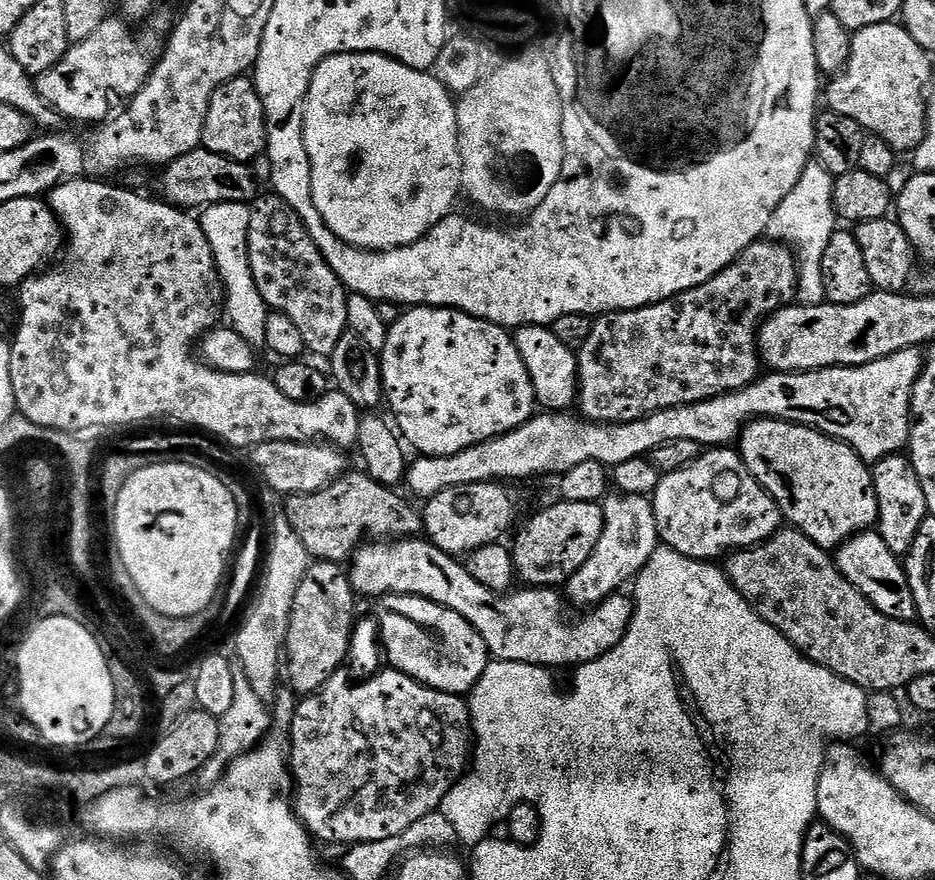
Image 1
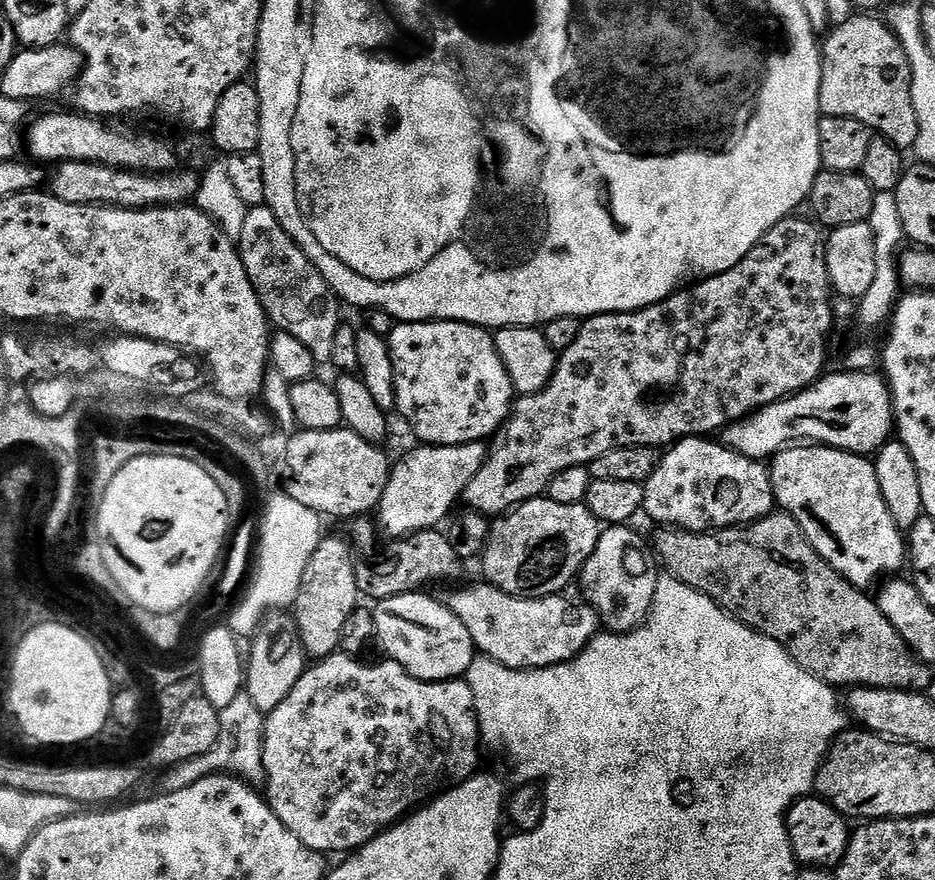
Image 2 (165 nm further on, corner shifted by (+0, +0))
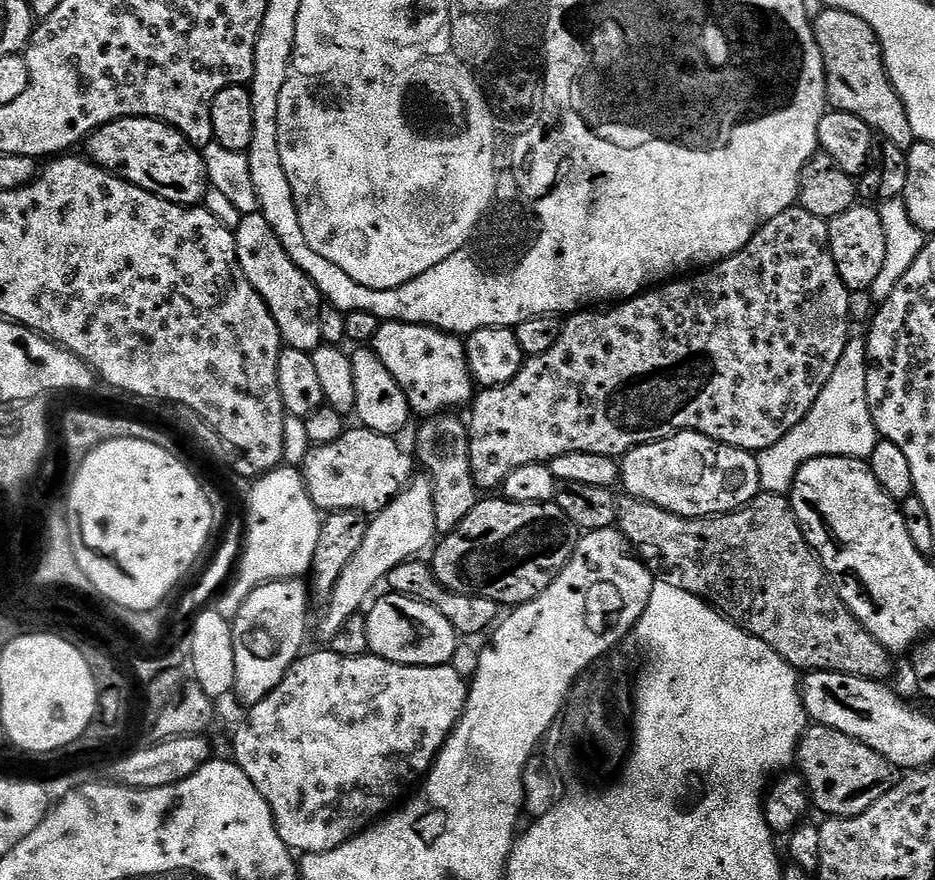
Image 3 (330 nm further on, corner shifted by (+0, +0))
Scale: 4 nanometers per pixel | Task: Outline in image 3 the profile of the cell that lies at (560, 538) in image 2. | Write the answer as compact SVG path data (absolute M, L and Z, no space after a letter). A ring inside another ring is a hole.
M480 498L477 499L474 510L470 510L470 514L462 518L460 525L435 545L430 567L438 583L448 592L490 598L501 606L519 606L538 598L538 594L542 594L542 590L546 590L546 586L554 582L556 575L572 560L577 539L577 528L554 502L519 504L503 498Z

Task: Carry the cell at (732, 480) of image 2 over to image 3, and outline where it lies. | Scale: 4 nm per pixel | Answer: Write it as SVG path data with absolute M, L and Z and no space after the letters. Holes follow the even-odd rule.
M678 432L664 440L653 440L650 444L631 448L622 457L620 484L631 499L645 500L664 512L685 516L688 520L734 512L749 504L761 491L757 457L753 453L729 444L719 444L700 432Z

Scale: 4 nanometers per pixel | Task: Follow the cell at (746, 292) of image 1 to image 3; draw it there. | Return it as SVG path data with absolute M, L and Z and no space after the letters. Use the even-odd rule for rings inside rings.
M793 206L786 209L784 212L780 212L774 218L770 218L770 222L766 222L762 225L762 227L752 235L750 242L746 242L746 246L742 246L740 252L736 252L732 256L727 256L725 260L721 260L718 264L711 265L707 270L697 271L687 278L676 278L671 282L665 282L659 286L653 287L651 290L641 292L640 295L632 297L631 300L617 303L615 306L605 307L603 310L581 310L575 314L569 315L567 319L563 321L558 342L554 342L554 346L550 350L546 350L546 354L527 357L524 365L518 370L518 374L516 374L510 382L506 382L497 388L486 388L475 393L474 399L470 405L472 417L467 417L466 423L468 425L468 445L470 446L470 470L472 471L472 477L474 478L477 489L499 489L501 485L503 485L504 479L510 474L514 474L514 470L518 470L522 466L530 466L531 464L548 464L554 458L558 458L567 452L606 454L607 456L622 458L631 448L637 448L643 444L650 444L653 440L664 440L668 436L675 436L678 432L700 432L704 436L711 438L711 440L717 440L719 444L729 444L730 446L741 448L753 454L762 452L766 450L767 447L774 446L775 443L782 441L784 435L789 434L790 431L794 430L794 428L806 418L807 412L814 406L814 402L818 401L819 394L821 394L823 388L828 381L830 381L830 376L834 374L835 366L841 361L843 351L846 349L847 342L850 339L848 319L852 316L852 300L854 300L853 293L849 292L848 287L842 282L842 278L838 278L838 266L834 266L834 258L830 254L828 221L818 218L814 214L810 214L810 210L806 210L799 206Z

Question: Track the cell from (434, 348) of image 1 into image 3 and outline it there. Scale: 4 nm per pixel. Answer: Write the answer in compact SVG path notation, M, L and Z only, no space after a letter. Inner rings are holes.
M396 320L381 323L370 343L371 351L398 382L413 413L420 418L439 416L449 410L460 410L474 399L474 381L464 353L465 341L455 334L439 332L424 324L399 324Z

